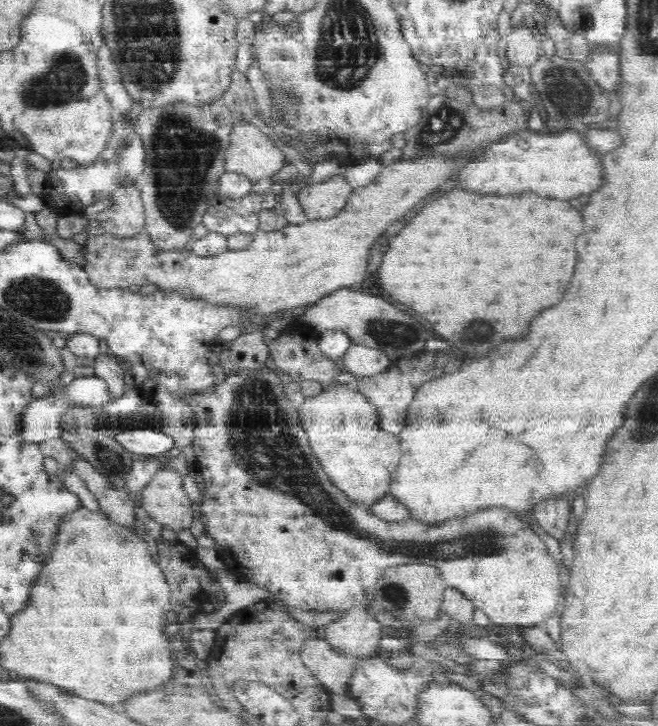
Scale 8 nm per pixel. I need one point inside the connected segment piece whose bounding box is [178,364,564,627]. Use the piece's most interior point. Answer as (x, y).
(313, 549)

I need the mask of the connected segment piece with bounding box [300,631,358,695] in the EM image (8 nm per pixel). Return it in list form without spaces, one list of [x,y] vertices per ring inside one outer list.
[[[313,631],[300,646],[300,656],[320,681],[323,682],[331,693],[344,694],[348,674],[352,664],[358,662],[358,657],[350,655],[330,644],[325,638],[317,638]]]

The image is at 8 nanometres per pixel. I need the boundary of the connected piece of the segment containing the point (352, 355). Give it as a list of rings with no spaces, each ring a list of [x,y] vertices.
[[[350,343],[346,352],[342,354],[343,371],[370,376],[382,372],[391,360],[383,350],[376,350],[364,344]]]

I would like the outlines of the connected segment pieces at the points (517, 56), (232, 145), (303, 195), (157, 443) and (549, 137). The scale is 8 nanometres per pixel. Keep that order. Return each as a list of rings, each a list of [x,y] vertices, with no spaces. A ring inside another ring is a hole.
[[[523,18],[515,29],[511,29],[506,39],[504,55],[507,62],[530,67],[541,54],[541,37],[532,34]]]
[[[248,118],[230,126],[224,154],[226,171],[247,174],[256,181],[272,177],[286,166],[284,153]]]
[[[333,175],[316,184],[302,181],[294,187],[294,194],[308,219],[330,218],[348,202],[354,189],[342,175]]]
[[[152,428],[118,430],[113,438],[135,457],[154,457],[174,447],[174,442],[165,433]]]
[[[526,127],[508,134],[502,140],[495,141],[479,154],[478,158],[466,163],[458,174],[458,188],[476,194],[496,194],[496,196],[512,196],[522,192],[548,194],[552,198],[572,198],[578,194],[588,194],[600,186],[600,165],[597,154],[582,141],[582,135],[576,132],[562,134],[540,134],[526,132]]]

